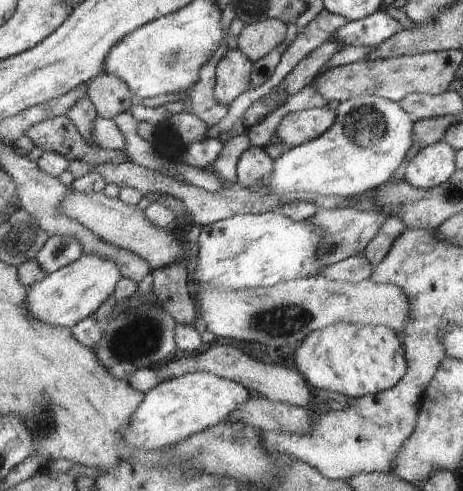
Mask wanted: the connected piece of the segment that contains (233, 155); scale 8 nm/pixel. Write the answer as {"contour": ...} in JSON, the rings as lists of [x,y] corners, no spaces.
{"contour":[[[248,129],[242,136],[233,138],[227,143],[225,151],[221,157],[207,167],[215,172],[223,181],[224,184],[236,186],[240,184],[240,175],[238,172],[241,156],[247,148],[250,148],[253,143],[249,141]]]}

